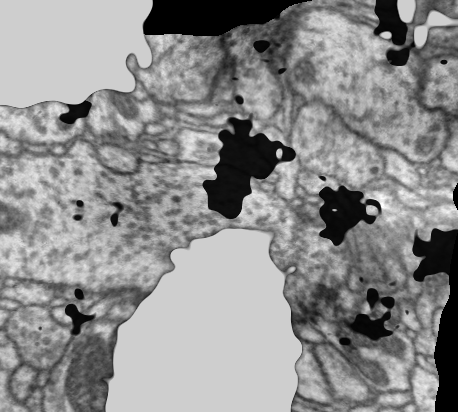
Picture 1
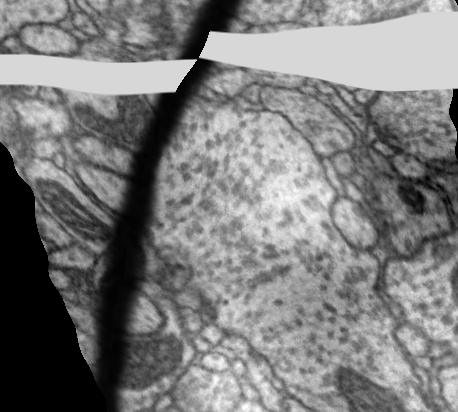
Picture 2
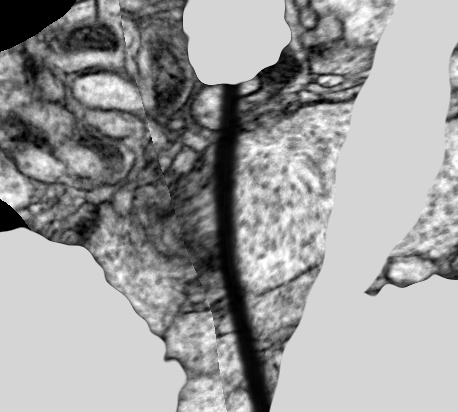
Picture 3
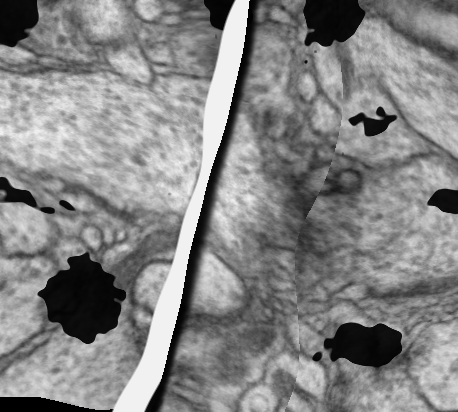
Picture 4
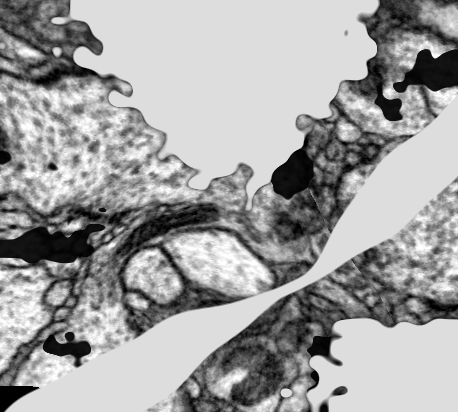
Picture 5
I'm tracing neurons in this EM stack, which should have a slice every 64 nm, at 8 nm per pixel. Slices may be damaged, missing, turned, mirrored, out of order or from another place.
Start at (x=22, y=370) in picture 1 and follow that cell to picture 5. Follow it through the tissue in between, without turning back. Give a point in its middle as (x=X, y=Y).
(x=58, y=294)

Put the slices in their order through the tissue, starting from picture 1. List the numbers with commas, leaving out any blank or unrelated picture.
1, 2, 3, 4, 5

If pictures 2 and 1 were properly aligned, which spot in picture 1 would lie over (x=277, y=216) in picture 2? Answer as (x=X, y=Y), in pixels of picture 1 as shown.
(x=153, y=205)

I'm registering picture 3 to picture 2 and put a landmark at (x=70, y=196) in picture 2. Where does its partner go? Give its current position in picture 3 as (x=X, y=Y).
(x=78, y=52)

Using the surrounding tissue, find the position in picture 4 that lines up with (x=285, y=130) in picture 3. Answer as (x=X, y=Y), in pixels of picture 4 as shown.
(x=169, y=201)

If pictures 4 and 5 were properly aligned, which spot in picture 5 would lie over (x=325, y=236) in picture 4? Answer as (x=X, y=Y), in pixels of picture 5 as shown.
(x=386, y=248)

